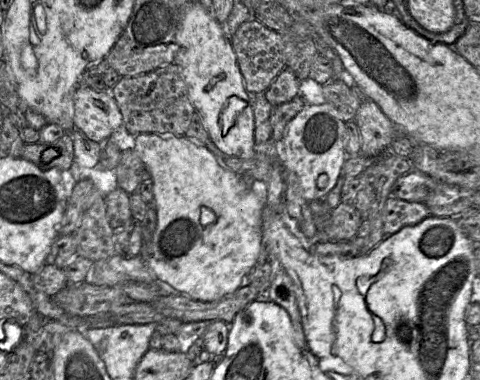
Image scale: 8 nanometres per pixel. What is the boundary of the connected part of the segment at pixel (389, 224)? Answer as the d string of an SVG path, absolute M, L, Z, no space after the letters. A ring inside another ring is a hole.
M388 197L383 210L383 230L386 236L399 232L403 227L414 226L430 216L424 203L407 202Z

